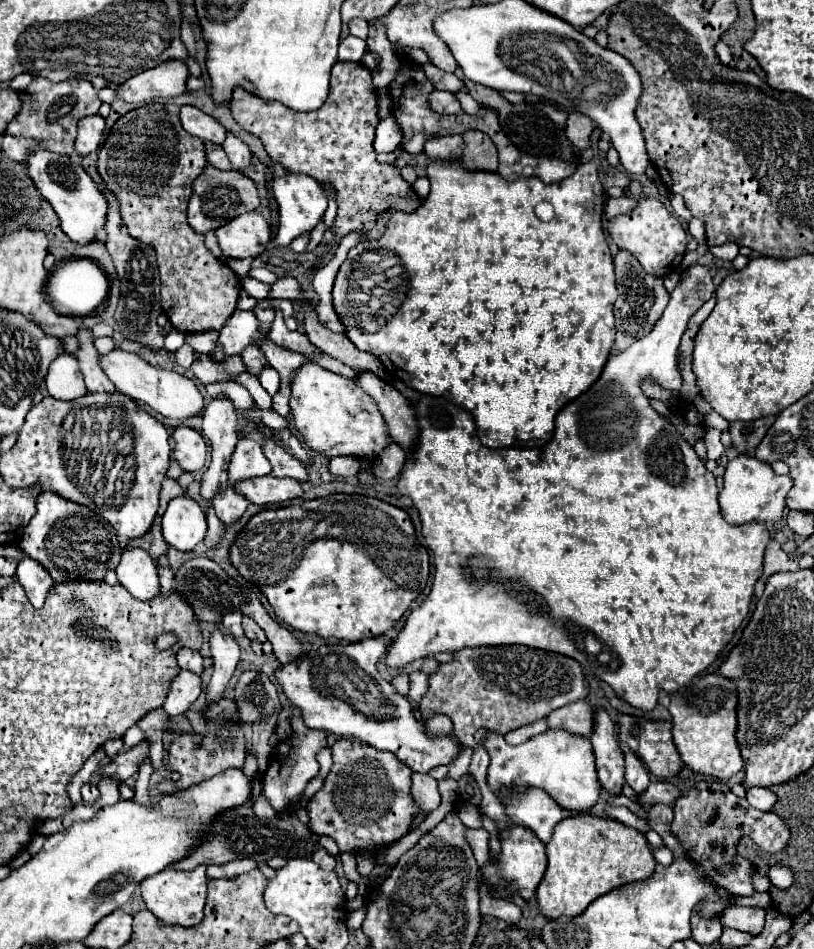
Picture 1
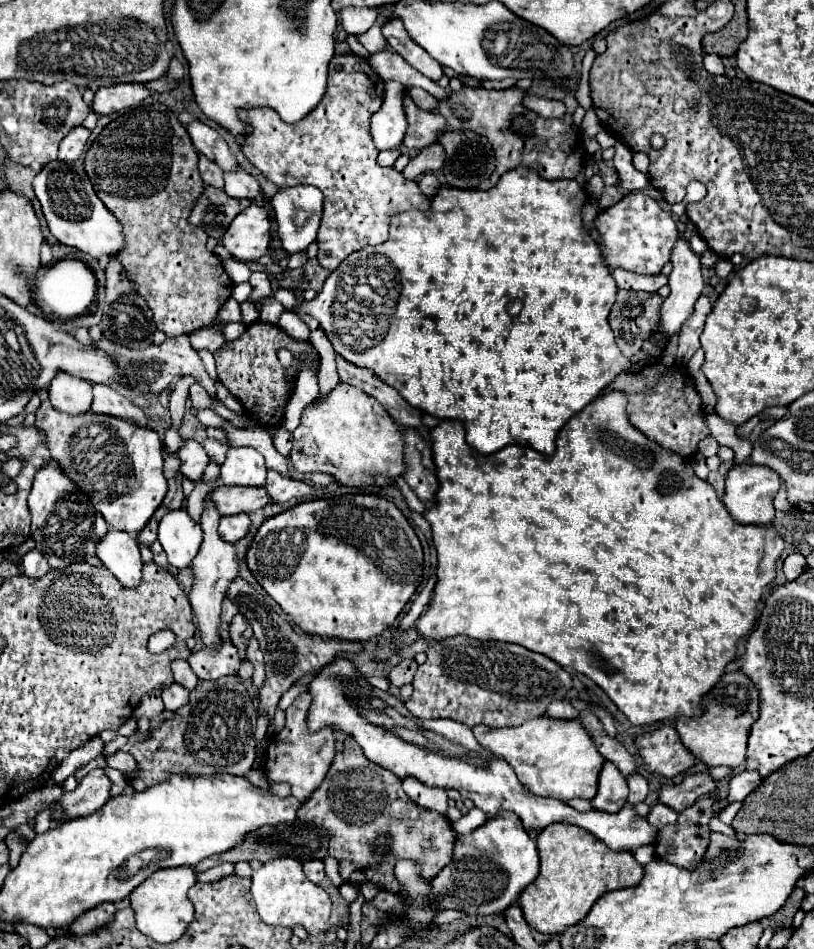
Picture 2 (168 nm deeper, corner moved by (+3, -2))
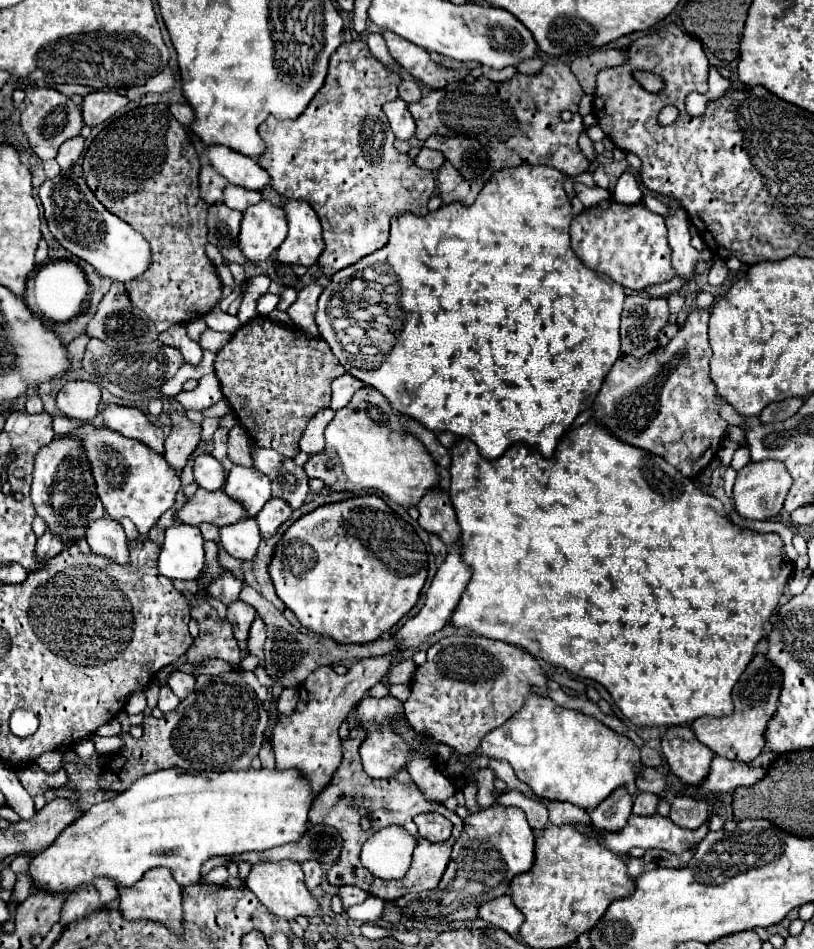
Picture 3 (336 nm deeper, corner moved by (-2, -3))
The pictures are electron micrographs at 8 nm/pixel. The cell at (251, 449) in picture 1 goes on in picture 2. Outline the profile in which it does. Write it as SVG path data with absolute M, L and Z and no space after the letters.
M229 447L227 459L221 465L221 481L225 485L265 485L265 461L253 447Z

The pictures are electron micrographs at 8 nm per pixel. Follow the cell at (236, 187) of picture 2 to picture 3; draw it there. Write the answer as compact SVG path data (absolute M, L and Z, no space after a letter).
M228 184L224 188L224 204L228 208L234 208L234 210L242 212L242 210L246 210L248 206L252 206L260 200L262 200L262 194L258 194L258 192L248 192L246 188L236 188L232 184Z

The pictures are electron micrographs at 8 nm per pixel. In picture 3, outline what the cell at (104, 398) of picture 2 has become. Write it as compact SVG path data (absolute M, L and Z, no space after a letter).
M108 404L108 406L104 406L102 416L104 416L104 424L108 428L120 432L126 438L132 438L132 440L146 444L148 448L152 448L158 454L164 452L164 432L162 432L162 428L148 422L148 418L142 410Z

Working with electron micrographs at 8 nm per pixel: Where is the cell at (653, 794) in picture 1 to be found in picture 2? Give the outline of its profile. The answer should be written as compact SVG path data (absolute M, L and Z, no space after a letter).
M701 773L701 775L689 775L685 777L683 783L679 785L663 785L659 789L659 803L671 807L673 811L681 813L685 811L691 803L695 803L695 799L699 795L705 795L705 793L711 793L715 789L715 781L707 775L707 773Z

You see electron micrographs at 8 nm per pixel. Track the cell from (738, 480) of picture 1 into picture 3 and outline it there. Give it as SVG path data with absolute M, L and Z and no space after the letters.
M764 460L764 462L748 462L736 476L734 484L734 508L742 518L748 520L768 520L776 516L786 500L786 494L792 486L792 476L780 460Z

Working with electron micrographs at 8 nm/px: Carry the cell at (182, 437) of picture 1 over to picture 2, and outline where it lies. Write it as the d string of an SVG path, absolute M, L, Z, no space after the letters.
M185 439L183 447L179 449L179 459L181 459L181 473L191 481L197 481L209 463L207 451L195 439Z

